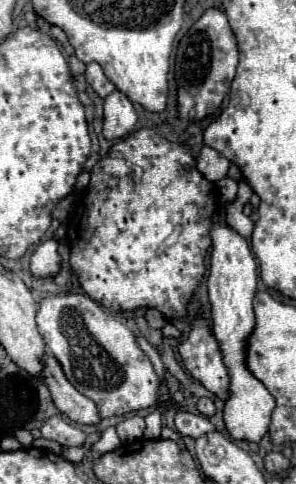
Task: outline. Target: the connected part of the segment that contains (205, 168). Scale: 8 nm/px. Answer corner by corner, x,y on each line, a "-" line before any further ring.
203,146
199,156
197,156
197,170
203,174
203,178
207,178
209,182
217,182
223,180
227,176
227,168
229,168
229,160
219,154
217,150

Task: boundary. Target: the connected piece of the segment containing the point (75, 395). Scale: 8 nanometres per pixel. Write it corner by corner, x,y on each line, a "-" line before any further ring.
43,356
43,378
49,386
51,398
57,406
59,412
63,412
69,420
77,422
77,424
99,424
101,422
101,414
99,408
95,406
95,402
91,402
87,396
83,396
81,392
77,392
71,382
67,382
59,362
51,356

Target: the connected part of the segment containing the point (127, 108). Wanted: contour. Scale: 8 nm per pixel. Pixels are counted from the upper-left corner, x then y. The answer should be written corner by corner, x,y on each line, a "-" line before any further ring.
119,90
111,92
105,98
103,110
105,110
105,114
103,114
103,136
105,136
105,140
123,138
137,124
137,114
135,114
133,104

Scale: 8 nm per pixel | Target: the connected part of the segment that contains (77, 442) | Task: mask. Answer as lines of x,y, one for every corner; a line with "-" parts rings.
51,416
43,426
41,426
41,436
47,440
55,440
61,446
83,446
87,434
65,420
61,416

